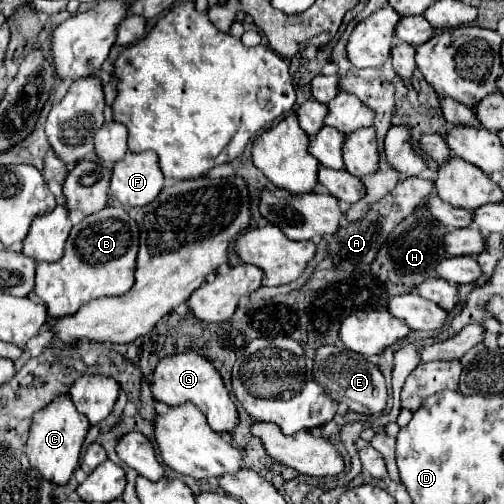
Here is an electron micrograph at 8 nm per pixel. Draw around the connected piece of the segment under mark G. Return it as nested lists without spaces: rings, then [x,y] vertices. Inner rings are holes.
[[[182,352],[166,356],[158,362],[152,374],[150,384],[152,396],[164,404],[182,404],[184,400],[192,400],[198,410],[206,416],[206,422],[216,432],[228,432],[238,424],[238,414],[234,410],[234,402],[230,400],[230,394],[222,382],[222,376],[216,372],[216,368],[200,354],[196,352]]]

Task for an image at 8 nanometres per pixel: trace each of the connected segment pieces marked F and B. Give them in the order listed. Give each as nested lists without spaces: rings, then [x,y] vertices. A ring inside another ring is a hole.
[[[128,152],[112,168],[110,190],[126,206],[144,206],[152,202],[164,188],[156,152]]]
[[[104,208],[76,224],[66,240],[64,256],[58,262],[36,266],[34,294],[46,304],[52,318],[72,316],[80,306],[102,296],[120,296],[134,284],[138,252],[138,226],[122,208]]]

